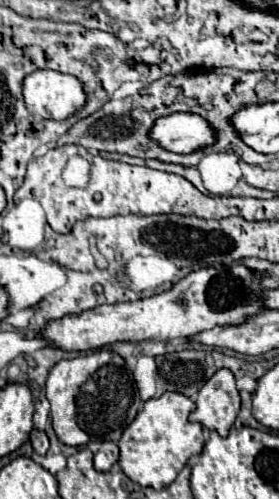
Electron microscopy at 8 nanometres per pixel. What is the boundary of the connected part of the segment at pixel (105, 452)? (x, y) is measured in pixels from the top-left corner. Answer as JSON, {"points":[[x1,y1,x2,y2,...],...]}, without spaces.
{"points":[[103,442,101,448,99,448,99,452,93,458,95,470,99,470,99,472,111,470,113,464,117,462,117,454,119,454,119,448,117,448,115,442]]}

